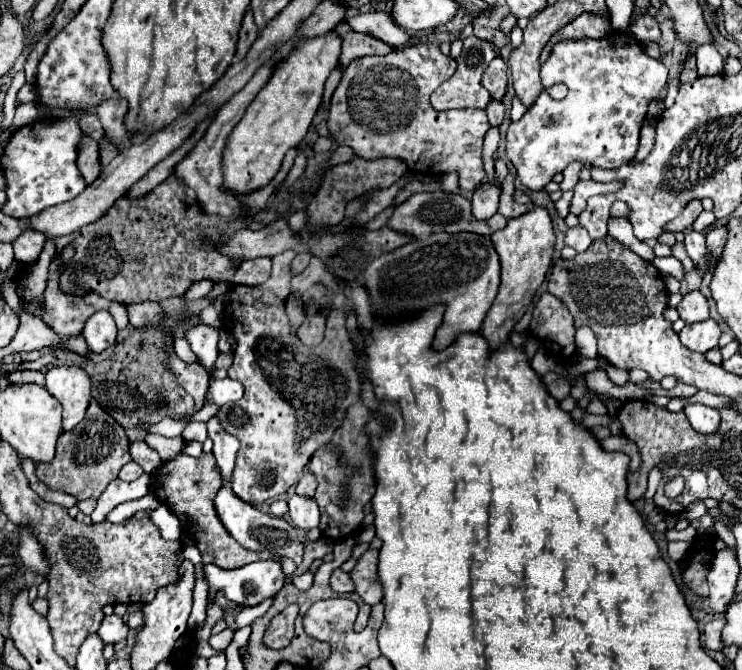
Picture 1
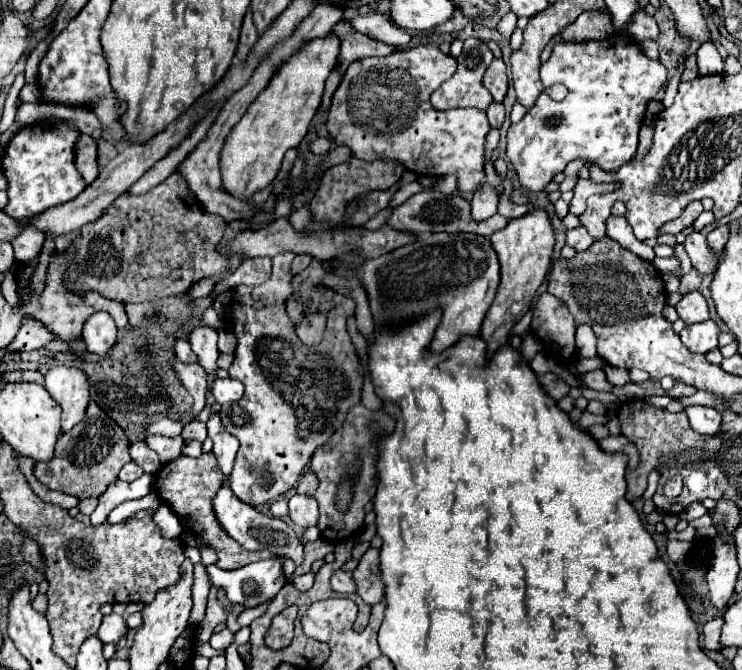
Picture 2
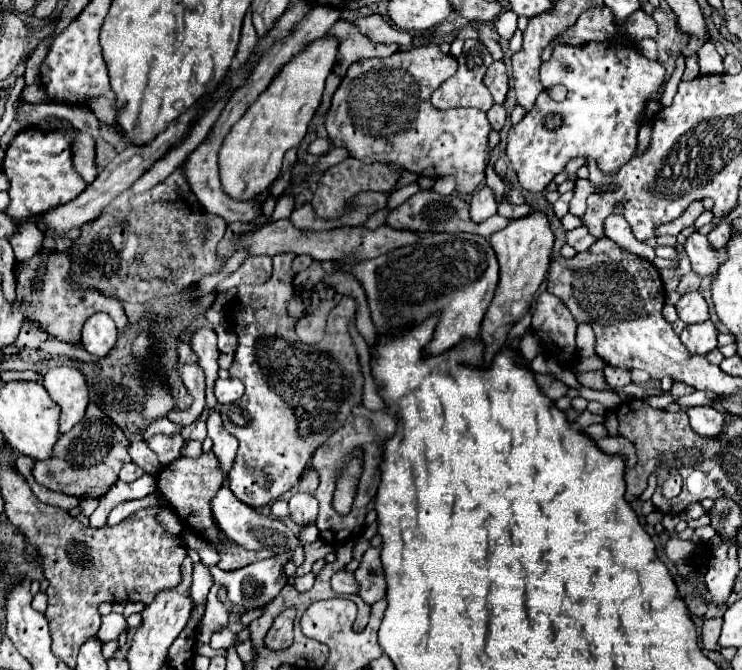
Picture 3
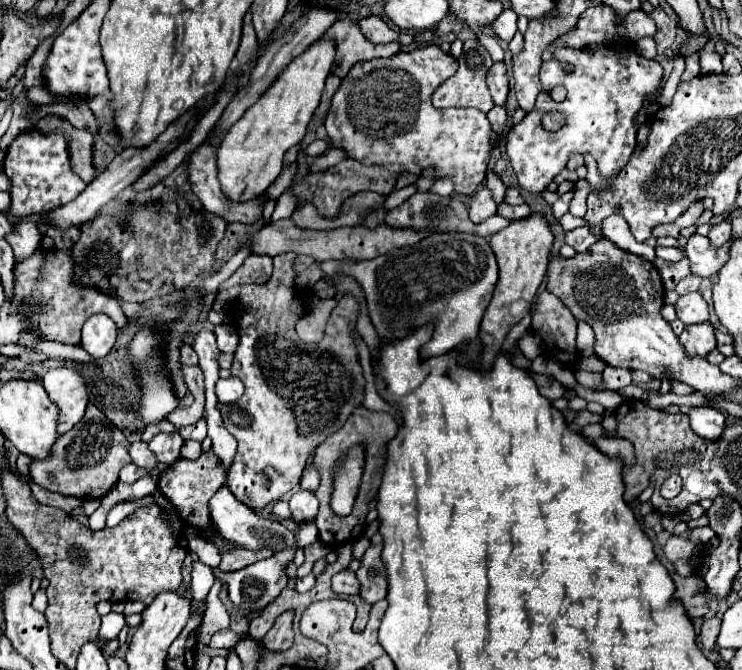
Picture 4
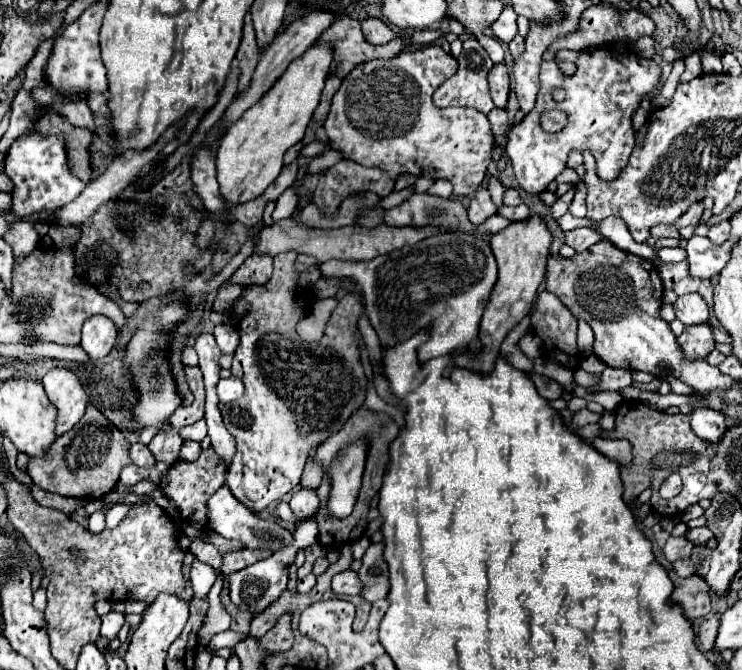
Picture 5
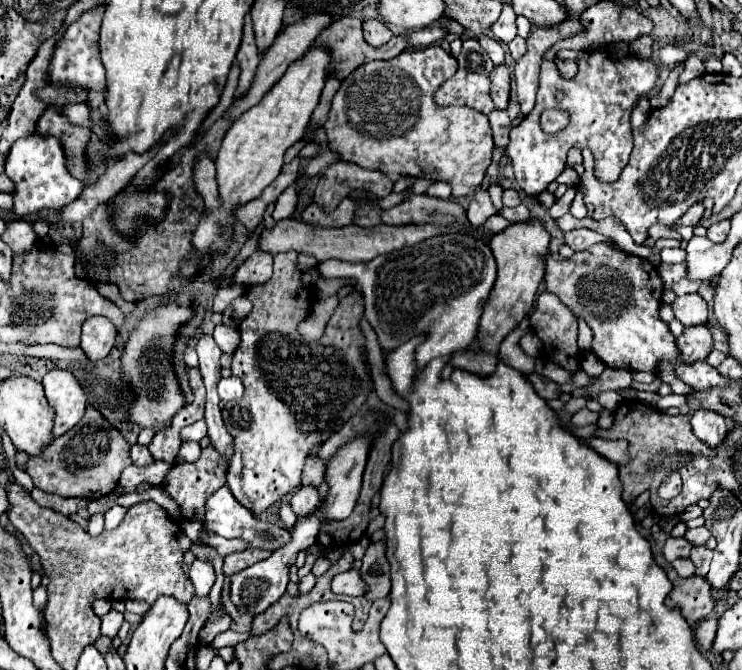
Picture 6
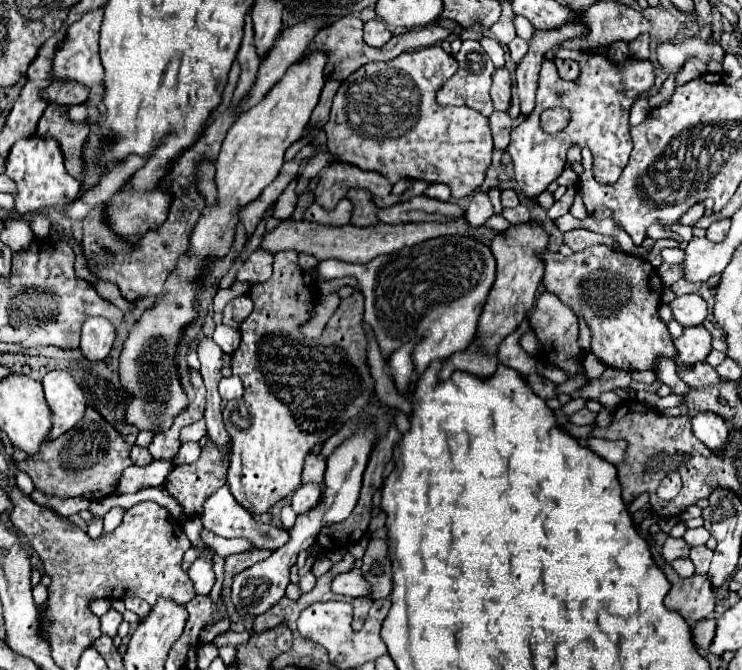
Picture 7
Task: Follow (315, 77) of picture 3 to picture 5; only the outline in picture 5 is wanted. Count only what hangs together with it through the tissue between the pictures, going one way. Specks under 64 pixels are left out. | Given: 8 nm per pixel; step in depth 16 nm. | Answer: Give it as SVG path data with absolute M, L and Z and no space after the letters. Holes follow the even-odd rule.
M328 44L310 46L304 56L290 64L284 76L262 96L262 100L228 128L216 154L216 178L226 206L232 208L238 202L244 204L258 198L276 180L284 166L284 152L304 138L312 112L320 102L330 62L332 48Z

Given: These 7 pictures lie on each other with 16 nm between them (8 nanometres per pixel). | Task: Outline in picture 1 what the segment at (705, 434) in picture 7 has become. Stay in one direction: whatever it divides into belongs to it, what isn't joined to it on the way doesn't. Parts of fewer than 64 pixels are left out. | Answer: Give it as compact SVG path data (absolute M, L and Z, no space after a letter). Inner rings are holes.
M690 404L684 408L684 414L688 416L692 428L700 434L714 434L720 426L720 412L716 408L704 404Z

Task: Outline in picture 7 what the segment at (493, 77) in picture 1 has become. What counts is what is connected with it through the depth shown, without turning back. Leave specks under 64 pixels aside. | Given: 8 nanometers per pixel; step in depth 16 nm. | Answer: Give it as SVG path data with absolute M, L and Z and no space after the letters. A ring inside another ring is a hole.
M498 68L492 88L490 88L490 96L494 102L494 110L500 112L508 112L510 110L510 88L512 88L512 80L506 68Z

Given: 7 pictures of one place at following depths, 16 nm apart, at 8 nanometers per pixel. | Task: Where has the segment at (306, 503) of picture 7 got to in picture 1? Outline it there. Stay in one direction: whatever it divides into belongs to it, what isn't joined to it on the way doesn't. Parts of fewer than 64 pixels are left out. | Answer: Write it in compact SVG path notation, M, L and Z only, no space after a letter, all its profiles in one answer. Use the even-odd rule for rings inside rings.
M294 494L290 500L288 500L288 506L290 506L290 520L308 530L308 528L316 528L318 526L318 520L320 520L320 512L318 512L318 504L316 500L308 498L308 496L298 496Z

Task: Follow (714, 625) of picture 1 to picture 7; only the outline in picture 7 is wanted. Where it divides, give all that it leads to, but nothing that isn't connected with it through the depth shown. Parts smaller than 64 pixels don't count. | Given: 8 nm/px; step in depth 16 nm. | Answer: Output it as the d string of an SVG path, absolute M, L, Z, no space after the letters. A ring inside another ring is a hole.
M712 618L692 624L692 640L698 646L698 650L708 650L714 630L716 630L716 620L712 620Z

